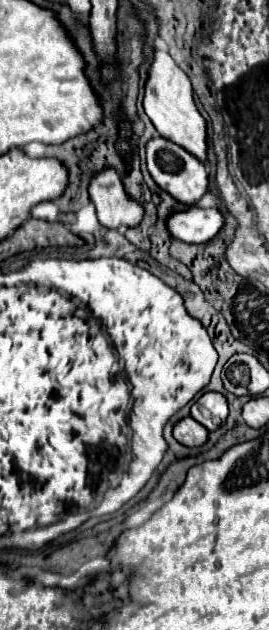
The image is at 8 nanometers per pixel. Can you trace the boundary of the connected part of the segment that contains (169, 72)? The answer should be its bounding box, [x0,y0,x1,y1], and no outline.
[145,48,207,162]

